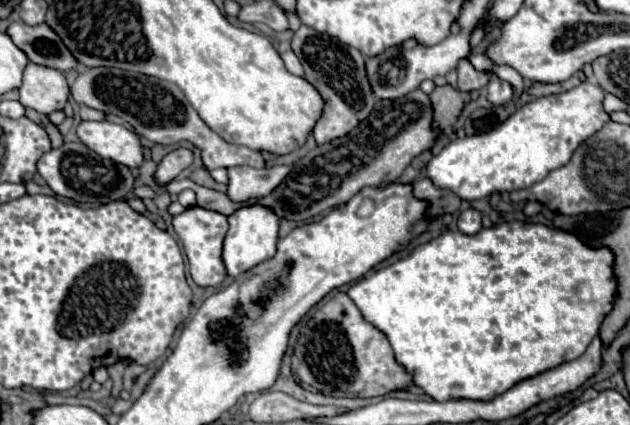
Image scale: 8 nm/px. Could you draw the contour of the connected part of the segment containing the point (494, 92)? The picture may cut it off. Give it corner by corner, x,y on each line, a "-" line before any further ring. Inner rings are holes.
493,77
487,85
487,99
493,103
493,105
505,105
507,101
513,99
513,87
499,79
499,77

